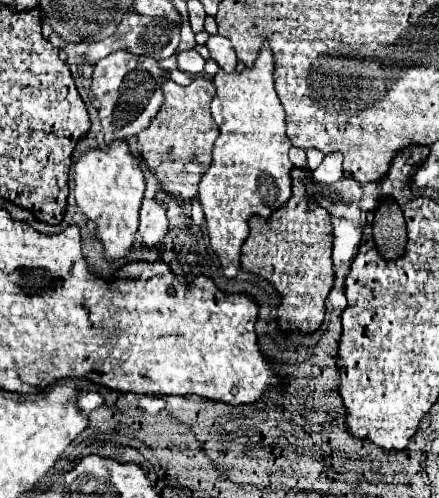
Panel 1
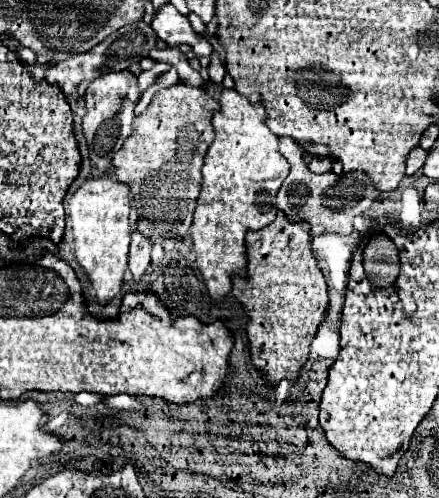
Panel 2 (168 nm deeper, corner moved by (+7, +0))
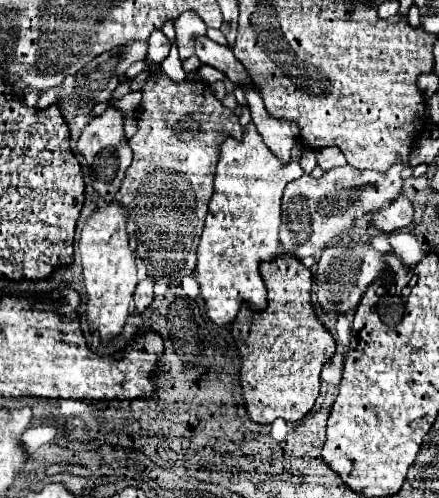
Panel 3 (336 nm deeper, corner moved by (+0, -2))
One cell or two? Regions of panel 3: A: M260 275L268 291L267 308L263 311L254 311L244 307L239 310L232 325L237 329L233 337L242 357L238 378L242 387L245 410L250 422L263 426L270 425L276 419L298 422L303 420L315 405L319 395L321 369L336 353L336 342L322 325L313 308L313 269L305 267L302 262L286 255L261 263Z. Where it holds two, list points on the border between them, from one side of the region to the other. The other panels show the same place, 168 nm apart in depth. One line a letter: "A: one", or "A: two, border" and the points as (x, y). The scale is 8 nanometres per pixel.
A: one

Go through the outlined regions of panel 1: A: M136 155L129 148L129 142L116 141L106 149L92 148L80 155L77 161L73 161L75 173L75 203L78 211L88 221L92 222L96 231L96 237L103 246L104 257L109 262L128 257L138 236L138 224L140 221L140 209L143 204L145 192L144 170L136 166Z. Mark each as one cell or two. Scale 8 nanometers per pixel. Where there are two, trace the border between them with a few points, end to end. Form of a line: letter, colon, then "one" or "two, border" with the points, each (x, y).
A: one

